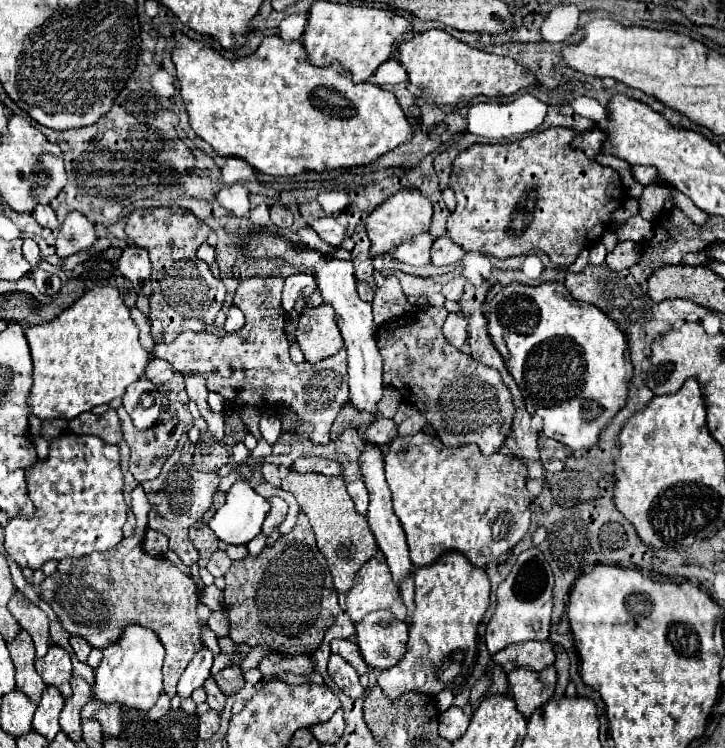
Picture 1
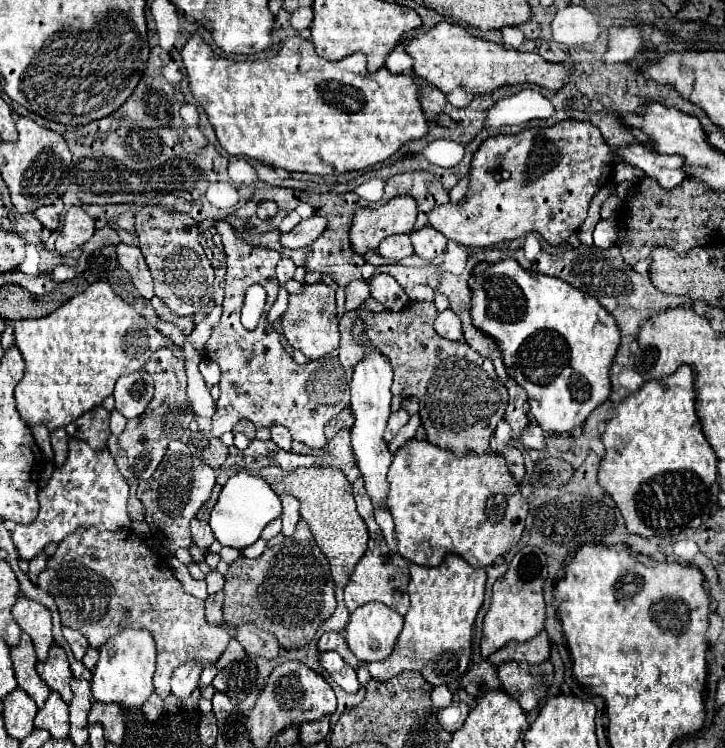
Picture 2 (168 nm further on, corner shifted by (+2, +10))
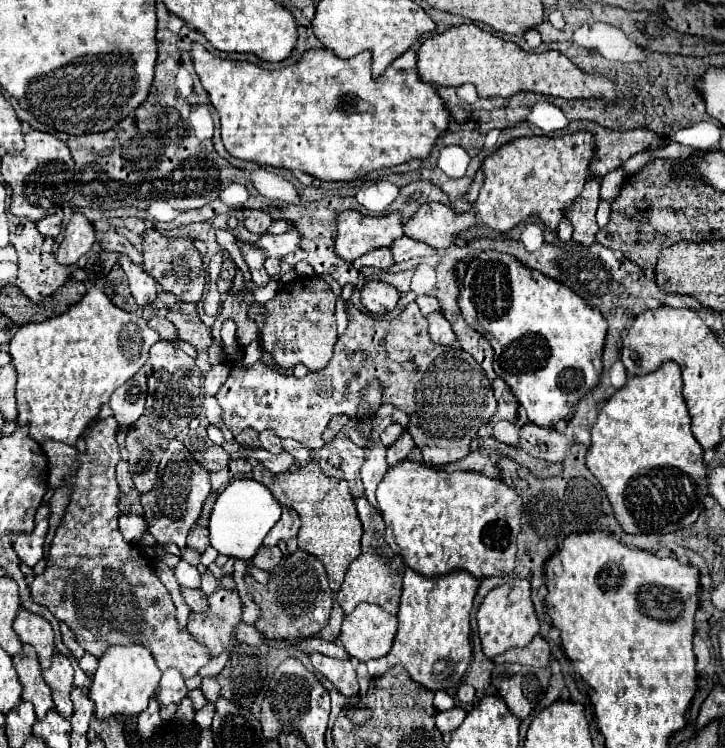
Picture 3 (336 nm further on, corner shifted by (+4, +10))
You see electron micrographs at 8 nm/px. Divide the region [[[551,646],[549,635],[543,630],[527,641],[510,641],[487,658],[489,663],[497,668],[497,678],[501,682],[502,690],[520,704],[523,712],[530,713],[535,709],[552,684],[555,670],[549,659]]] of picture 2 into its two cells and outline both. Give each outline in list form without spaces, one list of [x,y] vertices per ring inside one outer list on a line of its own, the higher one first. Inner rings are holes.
[[[545,630],[527,641],[510,641],[500,649],[491,653],[487,660],[492,666],[501,665],[507,661],[518,661],[537,665],[551,656],[552,642]]]
[[[549,658],[537,665],[507,661],[496,668],[502,690],[518,702],[526,713],[530,713],[545,698],[555,676]]]

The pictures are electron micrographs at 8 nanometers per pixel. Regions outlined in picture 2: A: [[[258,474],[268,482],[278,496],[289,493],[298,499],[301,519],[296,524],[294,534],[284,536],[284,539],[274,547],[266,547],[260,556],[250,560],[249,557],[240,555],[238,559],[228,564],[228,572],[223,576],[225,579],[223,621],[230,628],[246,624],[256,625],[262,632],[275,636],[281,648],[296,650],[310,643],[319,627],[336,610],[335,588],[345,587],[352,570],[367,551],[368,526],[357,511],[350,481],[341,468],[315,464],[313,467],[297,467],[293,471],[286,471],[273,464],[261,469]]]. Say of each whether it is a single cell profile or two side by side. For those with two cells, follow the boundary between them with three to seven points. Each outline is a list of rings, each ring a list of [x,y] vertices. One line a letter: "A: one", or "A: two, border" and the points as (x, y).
A: two, border (301, 518), (307, 523), (313, 539), (327, 561), (335, 587)

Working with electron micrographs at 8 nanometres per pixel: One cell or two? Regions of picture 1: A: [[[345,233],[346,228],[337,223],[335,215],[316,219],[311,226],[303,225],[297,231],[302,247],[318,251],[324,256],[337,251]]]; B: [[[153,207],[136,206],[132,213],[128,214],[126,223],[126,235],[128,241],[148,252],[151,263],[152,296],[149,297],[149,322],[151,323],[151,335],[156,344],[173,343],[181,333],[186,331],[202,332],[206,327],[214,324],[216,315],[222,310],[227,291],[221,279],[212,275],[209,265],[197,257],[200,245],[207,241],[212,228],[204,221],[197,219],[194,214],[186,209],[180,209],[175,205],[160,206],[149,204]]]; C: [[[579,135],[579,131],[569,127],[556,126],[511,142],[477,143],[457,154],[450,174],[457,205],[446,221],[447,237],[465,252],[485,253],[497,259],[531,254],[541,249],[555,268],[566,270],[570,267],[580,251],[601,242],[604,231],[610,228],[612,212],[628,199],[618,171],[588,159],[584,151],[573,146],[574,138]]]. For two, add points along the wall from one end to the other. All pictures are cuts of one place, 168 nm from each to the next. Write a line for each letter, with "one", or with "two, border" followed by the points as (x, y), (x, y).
A: two, border (311, 226), (312, 230), (321, 240), (335, 248)
B: one
C: one

